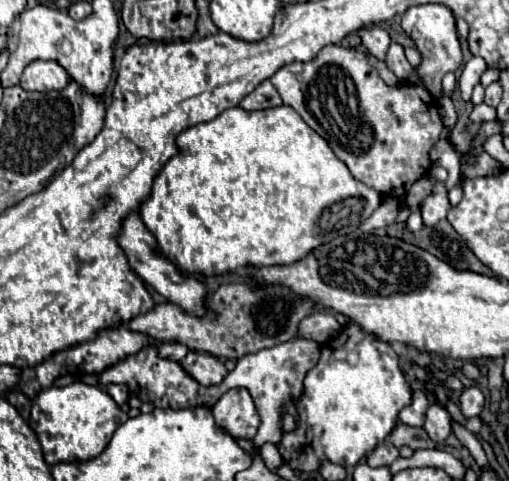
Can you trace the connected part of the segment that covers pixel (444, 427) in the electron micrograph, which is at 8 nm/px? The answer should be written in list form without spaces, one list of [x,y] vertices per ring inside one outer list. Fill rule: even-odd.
[[[441,404],[429,406],[427,420],[425,420],[425,426],[423,428],[429,434],[429,438],[437,446],[441,446],[447,440],[447,436],[451,434],[451,416],[449,416],[449,412]]]

